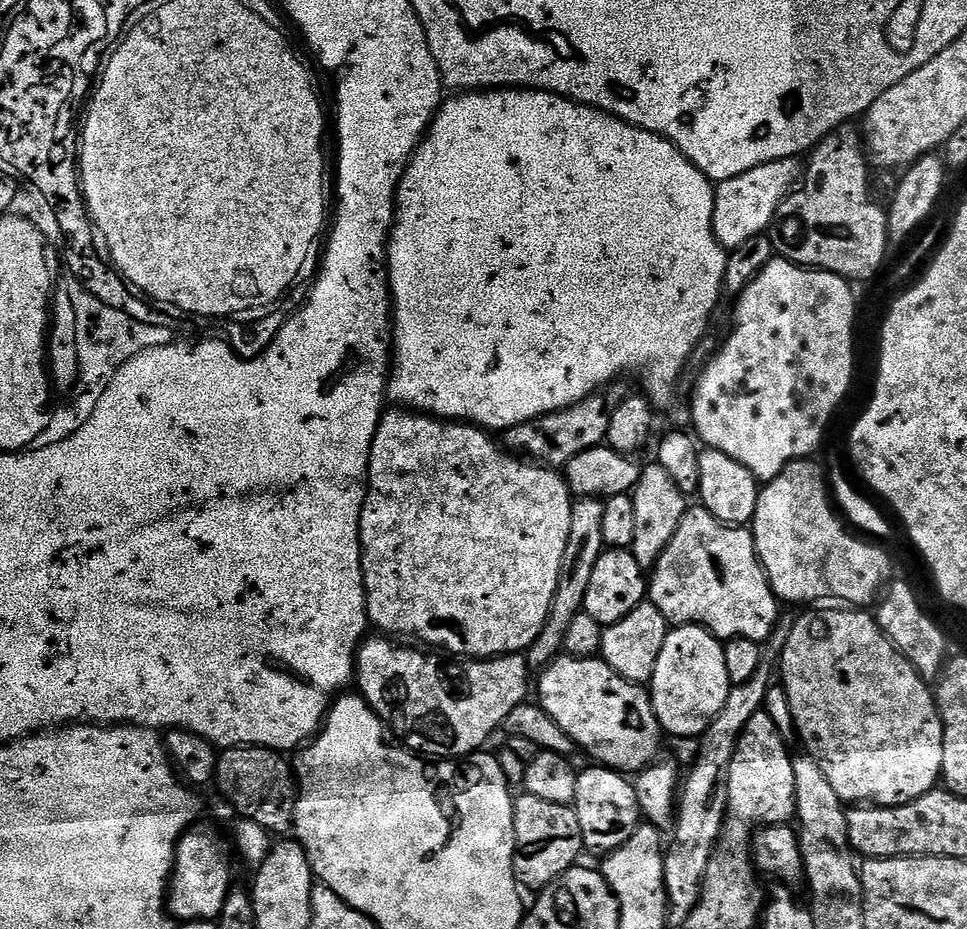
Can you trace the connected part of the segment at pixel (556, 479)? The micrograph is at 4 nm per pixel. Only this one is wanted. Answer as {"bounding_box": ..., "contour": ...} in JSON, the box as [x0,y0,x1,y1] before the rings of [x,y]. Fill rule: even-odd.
{"bounding_box":[360,410,574,658],"contour":[[[391,410],[385,411],[380,417],[380,425],[376,431],[376,437],[372,443],[372,449],[368,455],[368,479],[364,494],[364,509],[360,515],[360,550],[364,561],[364,597],[368,603],[368,618],[373,625],[376,624],[381,633],[393,634],[392,632],[413,632],[420,640],[428,644],[437,644],[448,652],[457,652],[460,658],[491,658],[493,656],[506,656],[509,654],[520,654],[527,650],[538,638],[546,618],[550,614],[550,606],[554,594],[558,590],[558,578],[562,570],[562,554],[566,554],[566,538],[570,538],[570,514],[574,497],[568,490],[568,482],[559,471],[553,470],[545,465],[529,462],[527,459],[514,456],[505,450],[499,443],[491,440],[485,429],[475,425],[457,422],[455,420],[441,420],[431,414],[417,414],[412,410]]]}

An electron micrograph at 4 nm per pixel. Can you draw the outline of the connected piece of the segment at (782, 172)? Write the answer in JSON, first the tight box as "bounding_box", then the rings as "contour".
{"bounding_box":[712,158,801,250],"contour":[[[793,158],[766,162],[754,170],[746,170],[746,174],[721,179],[715,185],[716,201],[714,202],[714,222],[712,225],[716,241],[726,250],[731,250],[742,246],[742,242],[747,242],[749,238],[767,233],[772,219],[774,219],[774,224],[786,197],[793,191],[794,185],[792,183],[795,180],[797,183],[801,176],[801,161]]]}

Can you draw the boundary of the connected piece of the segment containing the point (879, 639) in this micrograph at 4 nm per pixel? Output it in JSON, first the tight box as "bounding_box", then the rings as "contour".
{"bounding_box":[778,606,944,808],"contour":[[[840,606],[837,612],[812,612],[816,610],[808,610],[805,616],[795,617],[792,629],[790,630],[790,638],[786,642],[784,652],[781,654],[778,661],[778,676],[782,681],[784,689],[786,690],[786,698],[790,702],[790,710],[792,711],[792,723],[796,725],[796,731],[798,733],[799,743],[804,743],[806,747],[807,755],[815,758],[818,762],[818,766],[822,766],[822,774],[826,774],[826,779],[830,782],[830,786],[834,786],[834,790],[838,790],[840,799],[845,802],[867,802],[872,806],[883,806],[889,808],[895,804],[908,804],[911,800],[916,800],[922,794],[932,791],[933,788],[937,787],[938,781],[942,776],[942,746],[944,745],[944,727],[940,721],[940,712],[936,708],[936,698],[933,689],[930,687],[929,681],[925,680],[920,673],[914,670],[914,666],[908,661],[908,659],[899,652],[895,646],[893,646],[891,640],[884,635],[883,630],[879,624],[876,623],[876,617],[871,611],[868,610],[857,610],[852,606]]]}

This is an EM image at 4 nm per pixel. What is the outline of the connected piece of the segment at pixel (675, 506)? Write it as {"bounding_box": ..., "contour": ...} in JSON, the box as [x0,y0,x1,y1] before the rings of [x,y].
{"bounding_box":[630,462,690,570],"contour":[[[655,462],[645,463],[641,467],[640,477],[630,495],[634,502],[635,515],[634,542],[630,550],[634,558],[638,558],[638,566],[651,570],[656,567],[656,560],[662,554],[664,547],[674,538],[678,522],[682,522],[690,504],[682,494],[682,490],[674,486],[670,474],[666,474],[666,470],[662,470],[662,466]]]}

